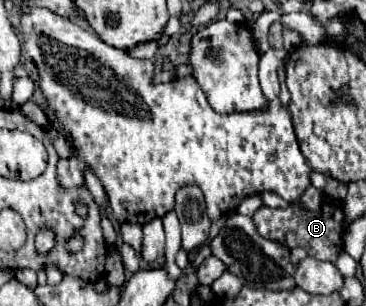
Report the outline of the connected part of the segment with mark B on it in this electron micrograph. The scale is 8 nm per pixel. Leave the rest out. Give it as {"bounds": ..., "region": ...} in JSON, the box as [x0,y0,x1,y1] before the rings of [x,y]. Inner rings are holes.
{"bounds":[253,187,343,261],"region":[[[309,187],[299,199],[303,207],[291,205],[287,209],[269,209],[261,207],[253,215],[253,223],[261,237],[277,241],[289,249],[303,247],[311,257],[319,261],[335,261],[341,251],[341,231],[343,231],[343,209],[337,203],[329,203],[321,191]]]}

